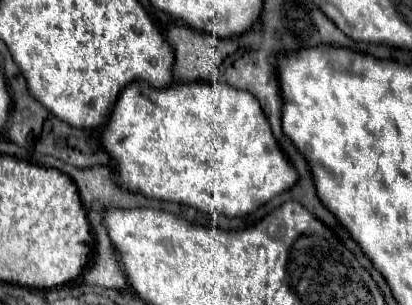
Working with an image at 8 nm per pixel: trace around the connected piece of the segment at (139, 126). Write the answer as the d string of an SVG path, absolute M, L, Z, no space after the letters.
M131 82L117 98L109 122L101 132L101 142L115 162L121 186L149 198L185 204L209 215L251 214L273 196L289 190L299 178L293 164L277 146L257 98L221 82L189 82L157 90L145 82Z

